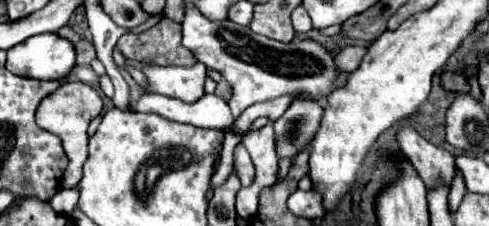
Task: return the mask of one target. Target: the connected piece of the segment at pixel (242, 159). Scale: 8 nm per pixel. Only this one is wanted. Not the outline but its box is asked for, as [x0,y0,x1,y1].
[234,143,254,187]

